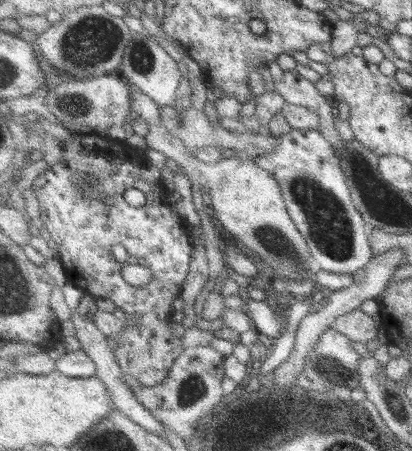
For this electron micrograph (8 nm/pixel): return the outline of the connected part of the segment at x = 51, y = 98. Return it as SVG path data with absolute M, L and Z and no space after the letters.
M103 74L87 79L67 78L53 88L45 88L47 105L55 115L55 120L69 125L79 123L92 128L94 135L108 137L109 127L125 125L132 115L132 86L123 83L117 75Z

